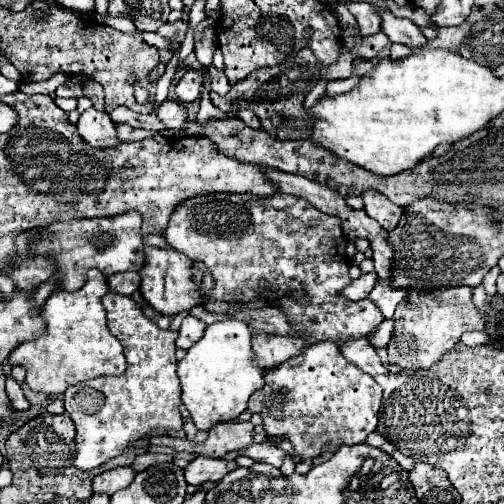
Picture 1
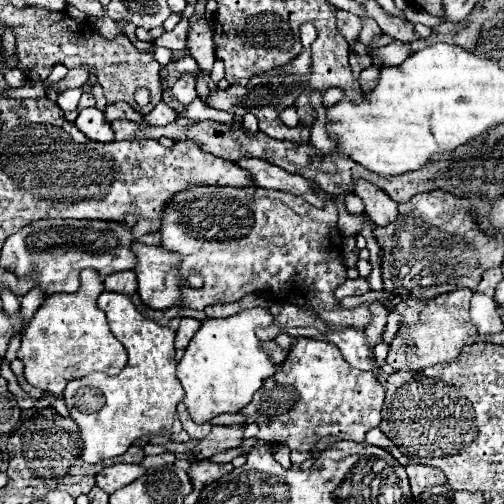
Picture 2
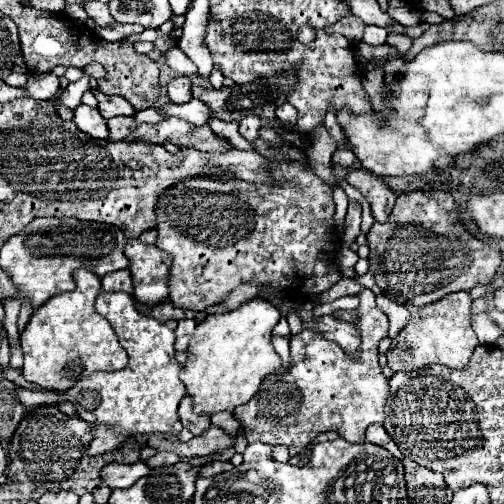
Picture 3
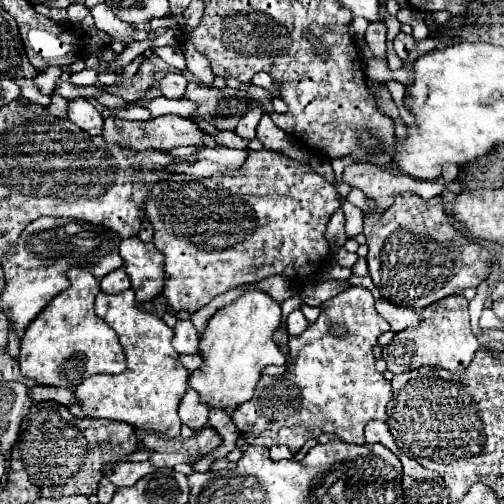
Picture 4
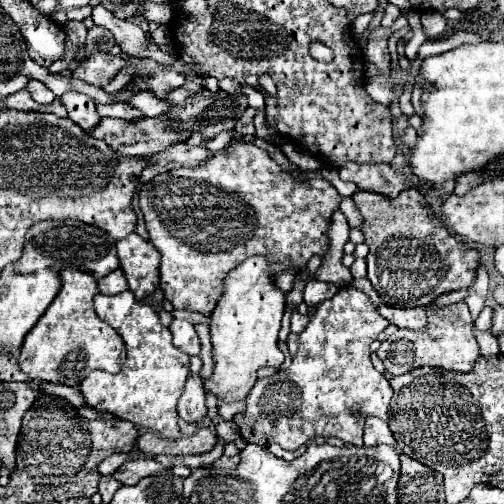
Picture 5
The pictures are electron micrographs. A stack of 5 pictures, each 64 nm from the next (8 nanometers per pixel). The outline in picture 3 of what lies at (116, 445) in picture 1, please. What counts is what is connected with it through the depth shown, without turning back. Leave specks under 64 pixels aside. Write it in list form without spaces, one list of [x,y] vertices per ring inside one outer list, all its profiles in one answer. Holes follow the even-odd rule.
[[[100,292],[96,298],[96,312],[112,324],[119,343],[128,352],[130,366],[114,374],[96,372],[68,390],[68,398],[82,420],[112,426],[113,433],[101,433],[101,427],[93,430],[88,454],[98,456],[116,450],[132,434],[160,432],[178,436],[182,430],[178,404],[186,396],[186,388],[180,382],[182,364],[178,364],[174,356],[174,332],[166,328],[166,324],[136,312],[134,298],[126,292]]]

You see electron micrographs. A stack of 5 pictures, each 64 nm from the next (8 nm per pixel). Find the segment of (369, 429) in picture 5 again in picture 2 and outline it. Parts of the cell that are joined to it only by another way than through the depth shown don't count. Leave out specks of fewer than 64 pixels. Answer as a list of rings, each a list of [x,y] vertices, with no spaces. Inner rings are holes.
[[[372,428],[366,432],[366,442],[372,444],[372,446],[380,446],[380,448],[386,448],[402,466],[408,464],[408,458],[392,444],[392,440],[388,440],[388,436],[384,436],[384,432],[380,428]]]

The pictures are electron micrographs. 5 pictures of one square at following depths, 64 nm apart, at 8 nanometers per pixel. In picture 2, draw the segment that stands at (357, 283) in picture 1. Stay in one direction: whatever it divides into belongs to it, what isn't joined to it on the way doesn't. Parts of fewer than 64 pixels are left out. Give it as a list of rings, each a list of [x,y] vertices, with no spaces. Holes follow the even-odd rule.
[[[366,278],[346,280],[346,282],[342,282],[342,284],[336,288],[334,298],[336,298],[336,300],[340,300],[340,298],[344,298],[344,296],[358,296],[358,294],[366,294],[368,290],[370,290],[370,286],[368,286]]]

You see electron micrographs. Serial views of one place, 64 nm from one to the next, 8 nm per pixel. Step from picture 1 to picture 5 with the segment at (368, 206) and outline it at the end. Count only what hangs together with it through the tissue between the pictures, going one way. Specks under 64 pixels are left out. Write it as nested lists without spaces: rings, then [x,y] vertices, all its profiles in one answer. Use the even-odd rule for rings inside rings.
[[[348,162],[340,168],[340,178],[354,182],[360,190],[370,190],[386,196],[398,196],[408,186],[414,186],[410,180],[394,172],[390,164],[358,164]]]

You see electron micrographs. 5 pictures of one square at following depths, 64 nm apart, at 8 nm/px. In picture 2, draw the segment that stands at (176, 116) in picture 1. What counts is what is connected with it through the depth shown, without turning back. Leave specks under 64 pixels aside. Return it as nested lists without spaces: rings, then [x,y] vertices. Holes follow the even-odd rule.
[[[160,102],[152,112],[148,112],[146,116],[144,116],[144,120],[148,122],[148,124],[168,124],[168,120],[170,118],[176,118],[178,114],[166,104],[166,102]]]

